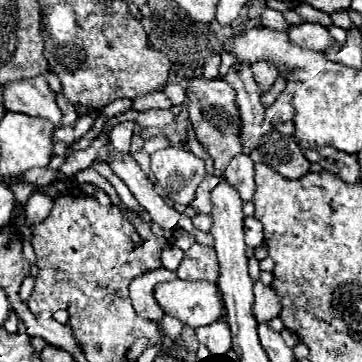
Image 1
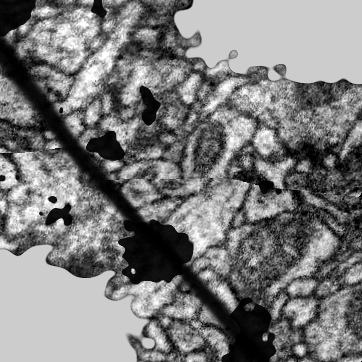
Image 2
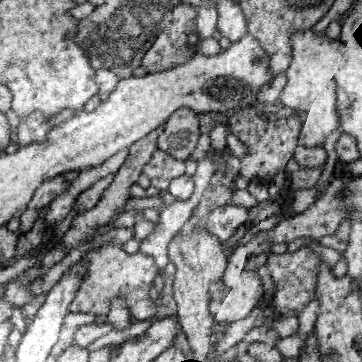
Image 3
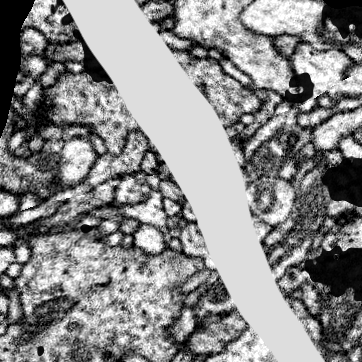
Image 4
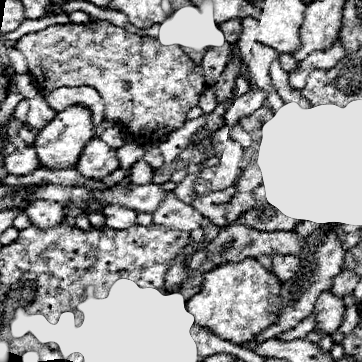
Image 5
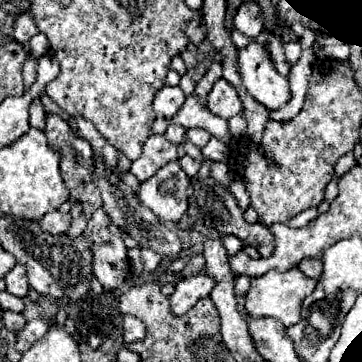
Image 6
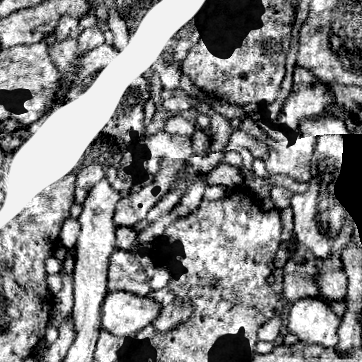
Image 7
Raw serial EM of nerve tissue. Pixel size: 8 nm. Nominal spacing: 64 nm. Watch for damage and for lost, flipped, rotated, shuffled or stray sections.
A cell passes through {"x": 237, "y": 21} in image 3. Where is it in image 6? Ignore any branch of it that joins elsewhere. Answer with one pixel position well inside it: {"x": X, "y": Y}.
{"x": 188, "y": 290}

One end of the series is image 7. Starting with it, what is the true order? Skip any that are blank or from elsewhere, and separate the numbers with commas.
7, 1, 5, 6, 4, 2, 3

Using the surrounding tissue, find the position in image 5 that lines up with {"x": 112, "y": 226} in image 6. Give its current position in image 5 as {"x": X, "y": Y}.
{"x": 262, "y": 203}

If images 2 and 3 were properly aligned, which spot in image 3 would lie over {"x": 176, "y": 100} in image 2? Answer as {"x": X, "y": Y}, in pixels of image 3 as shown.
{"x": 257, "y": 126}

